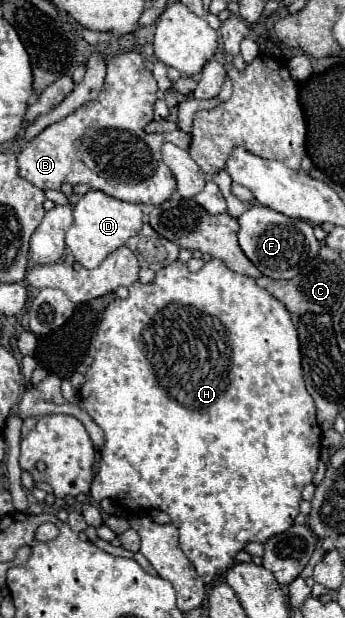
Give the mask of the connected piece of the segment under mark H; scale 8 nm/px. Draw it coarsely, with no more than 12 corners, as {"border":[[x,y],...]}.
{"border":[[180,260],[80,388],[94,502],[160,508],[208,584],[320,456],[292,314]]}

